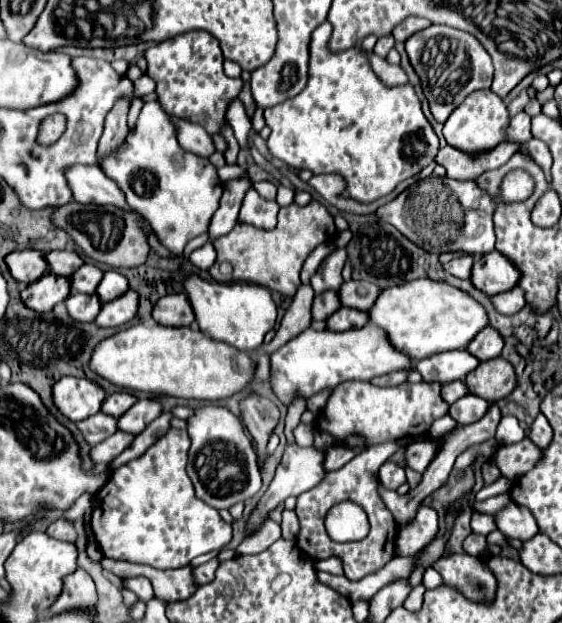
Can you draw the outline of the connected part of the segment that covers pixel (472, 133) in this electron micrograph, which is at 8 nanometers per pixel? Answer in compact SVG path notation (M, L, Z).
M483 89L471 93L471 97L467 97L467 101L463 101L463 105L455 109L455 113L451 113L447 123L443 125L443 135L451 147L469 155L477 155L495 149L499 143L507 143L507 133L505 133L507 127L509 127L507 105L491 89Z

